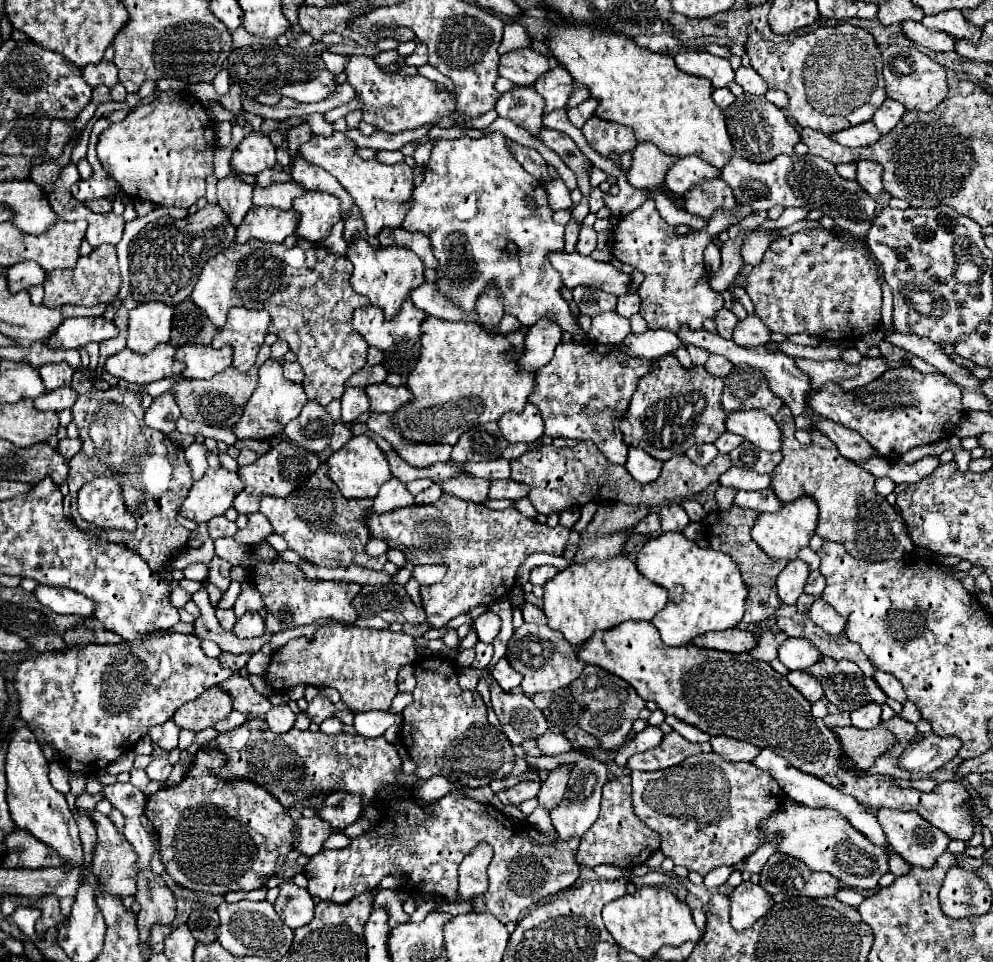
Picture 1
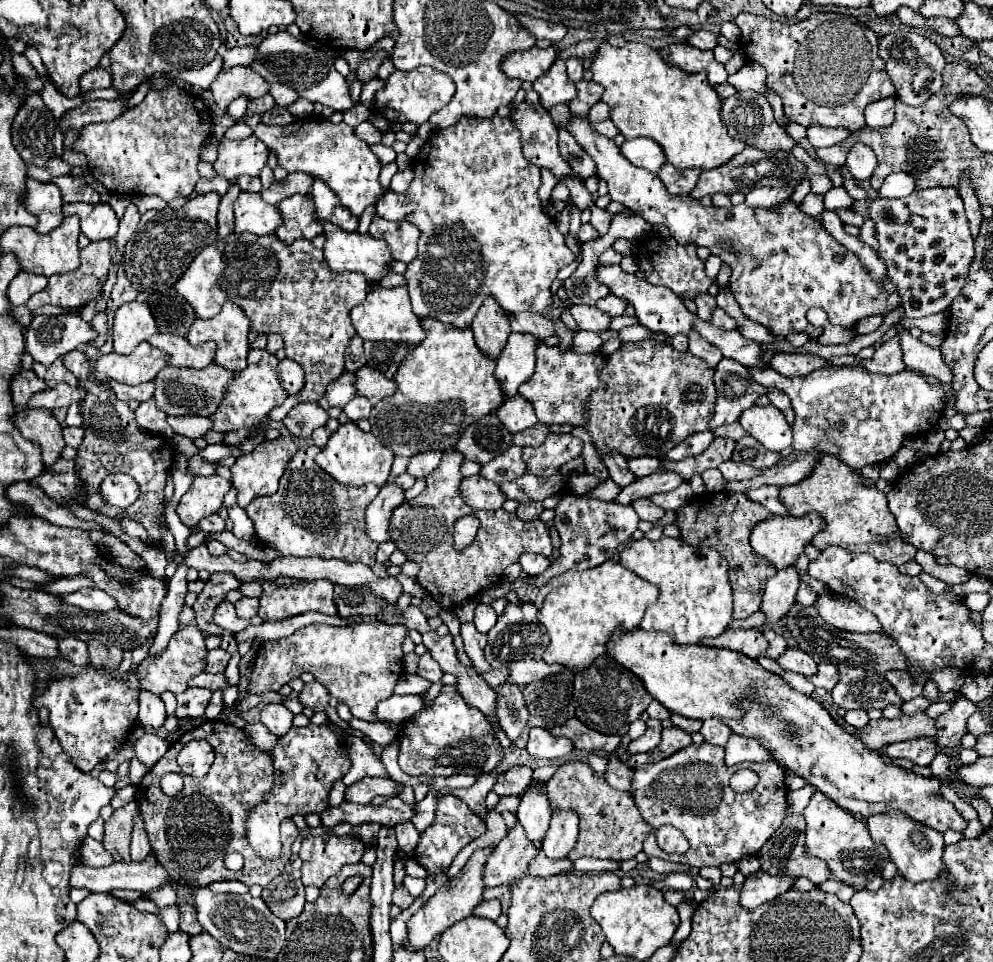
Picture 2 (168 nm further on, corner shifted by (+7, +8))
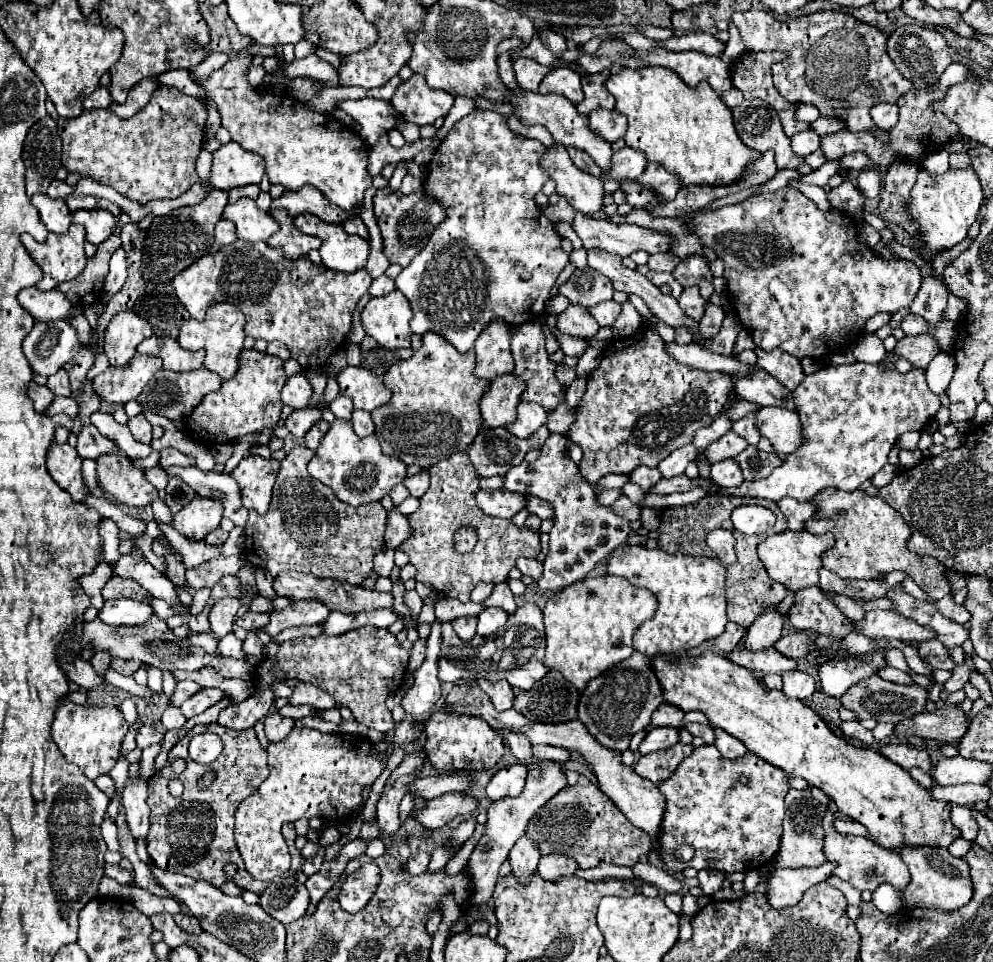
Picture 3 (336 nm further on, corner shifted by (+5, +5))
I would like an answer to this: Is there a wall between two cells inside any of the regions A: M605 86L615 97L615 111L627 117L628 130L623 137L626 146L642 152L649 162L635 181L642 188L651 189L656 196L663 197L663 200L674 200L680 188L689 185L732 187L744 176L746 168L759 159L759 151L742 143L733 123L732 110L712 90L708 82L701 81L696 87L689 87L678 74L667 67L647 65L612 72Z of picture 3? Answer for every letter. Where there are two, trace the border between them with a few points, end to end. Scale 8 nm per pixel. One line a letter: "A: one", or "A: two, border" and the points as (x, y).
A: two, border (649, 162), (656, 161), (666, 170), (672, 172), (678, 178), (681, 187)

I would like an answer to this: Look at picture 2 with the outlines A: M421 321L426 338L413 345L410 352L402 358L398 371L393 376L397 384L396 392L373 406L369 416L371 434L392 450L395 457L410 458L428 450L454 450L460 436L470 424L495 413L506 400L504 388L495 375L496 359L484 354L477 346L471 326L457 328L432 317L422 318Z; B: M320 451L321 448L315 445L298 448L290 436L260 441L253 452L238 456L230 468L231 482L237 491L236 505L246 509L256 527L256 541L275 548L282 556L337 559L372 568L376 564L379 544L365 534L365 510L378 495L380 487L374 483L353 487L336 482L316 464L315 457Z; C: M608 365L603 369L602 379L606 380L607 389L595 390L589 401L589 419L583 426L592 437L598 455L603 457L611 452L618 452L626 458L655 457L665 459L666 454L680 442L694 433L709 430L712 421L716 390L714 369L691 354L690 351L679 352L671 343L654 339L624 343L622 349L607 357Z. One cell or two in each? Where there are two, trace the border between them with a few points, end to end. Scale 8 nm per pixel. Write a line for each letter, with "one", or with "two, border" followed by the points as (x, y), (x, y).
A: one
B: two, border (299, 448), (291, 457), (279, 478), (277, 490), (273, 493), (256, 497), (246, 508)
C: one

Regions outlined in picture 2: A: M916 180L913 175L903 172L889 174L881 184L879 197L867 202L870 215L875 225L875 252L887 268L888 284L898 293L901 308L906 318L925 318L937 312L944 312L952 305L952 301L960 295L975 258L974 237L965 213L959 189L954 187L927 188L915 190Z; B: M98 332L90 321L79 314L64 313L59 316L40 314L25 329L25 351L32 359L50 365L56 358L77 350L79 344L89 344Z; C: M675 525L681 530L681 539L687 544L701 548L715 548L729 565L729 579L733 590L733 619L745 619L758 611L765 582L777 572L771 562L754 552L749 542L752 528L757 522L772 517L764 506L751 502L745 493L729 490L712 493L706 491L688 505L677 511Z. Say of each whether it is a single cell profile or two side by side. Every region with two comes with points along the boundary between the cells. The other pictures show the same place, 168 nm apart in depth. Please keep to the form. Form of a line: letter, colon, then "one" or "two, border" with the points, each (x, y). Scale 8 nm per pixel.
A: two, border (915, 190), (902, 197), (879, 197)
B: one
C: one

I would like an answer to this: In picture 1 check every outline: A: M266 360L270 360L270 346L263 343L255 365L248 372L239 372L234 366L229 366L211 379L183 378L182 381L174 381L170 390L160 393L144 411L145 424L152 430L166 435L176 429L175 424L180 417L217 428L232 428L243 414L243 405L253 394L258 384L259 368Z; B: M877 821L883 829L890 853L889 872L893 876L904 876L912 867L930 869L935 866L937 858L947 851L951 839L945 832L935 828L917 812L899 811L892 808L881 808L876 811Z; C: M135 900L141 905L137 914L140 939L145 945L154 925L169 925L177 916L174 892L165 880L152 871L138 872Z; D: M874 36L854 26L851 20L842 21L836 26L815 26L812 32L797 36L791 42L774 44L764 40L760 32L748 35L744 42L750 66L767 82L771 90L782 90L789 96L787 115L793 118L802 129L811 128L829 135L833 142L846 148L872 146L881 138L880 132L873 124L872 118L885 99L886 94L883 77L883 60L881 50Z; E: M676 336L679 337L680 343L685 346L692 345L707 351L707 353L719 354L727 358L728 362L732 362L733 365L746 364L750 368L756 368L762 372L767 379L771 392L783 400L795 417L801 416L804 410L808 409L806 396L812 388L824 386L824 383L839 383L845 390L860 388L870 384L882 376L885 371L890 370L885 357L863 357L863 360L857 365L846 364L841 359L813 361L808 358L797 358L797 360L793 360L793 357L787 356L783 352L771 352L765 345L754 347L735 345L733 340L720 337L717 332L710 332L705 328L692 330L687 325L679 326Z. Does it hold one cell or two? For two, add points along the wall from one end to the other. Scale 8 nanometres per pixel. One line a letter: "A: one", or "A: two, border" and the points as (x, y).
A: two, border (168, 390), (173, 396), (181, 416)
B: two, border (889, 851), (897, 853), (912, 866)
C: one
D: two, border (871, 121), (868, 120), (828, 134)
E: two, border (795, 360), (794, 363), (808, 377), (809, 384), (812, 387)

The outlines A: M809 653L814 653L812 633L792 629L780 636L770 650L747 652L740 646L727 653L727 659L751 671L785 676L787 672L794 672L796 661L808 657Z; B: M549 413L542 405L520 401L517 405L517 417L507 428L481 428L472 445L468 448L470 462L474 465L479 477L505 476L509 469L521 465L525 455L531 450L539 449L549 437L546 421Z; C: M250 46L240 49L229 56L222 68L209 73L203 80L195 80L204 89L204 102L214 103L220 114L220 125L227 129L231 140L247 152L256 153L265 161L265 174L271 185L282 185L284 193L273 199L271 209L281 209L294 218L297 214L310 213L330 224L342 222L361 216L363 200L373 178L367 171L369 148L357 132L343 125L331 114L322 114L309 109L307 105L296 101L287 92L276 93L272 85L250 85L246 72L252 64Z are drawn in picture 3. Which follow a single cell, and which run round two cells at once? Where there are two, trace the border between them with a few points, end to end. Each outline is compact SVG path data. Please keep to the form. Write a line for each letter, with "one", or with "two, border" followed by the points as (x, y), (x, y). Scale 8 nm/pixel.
A: two, border (773, 648), (784, 654), (795, 661)
B: two, border (545, 424), (542, 424), (525, 438), (512, 434), (507, 428)
C: two, border (286, 190), (307, 184), (339, 208), (350, 209), (362, 204)

